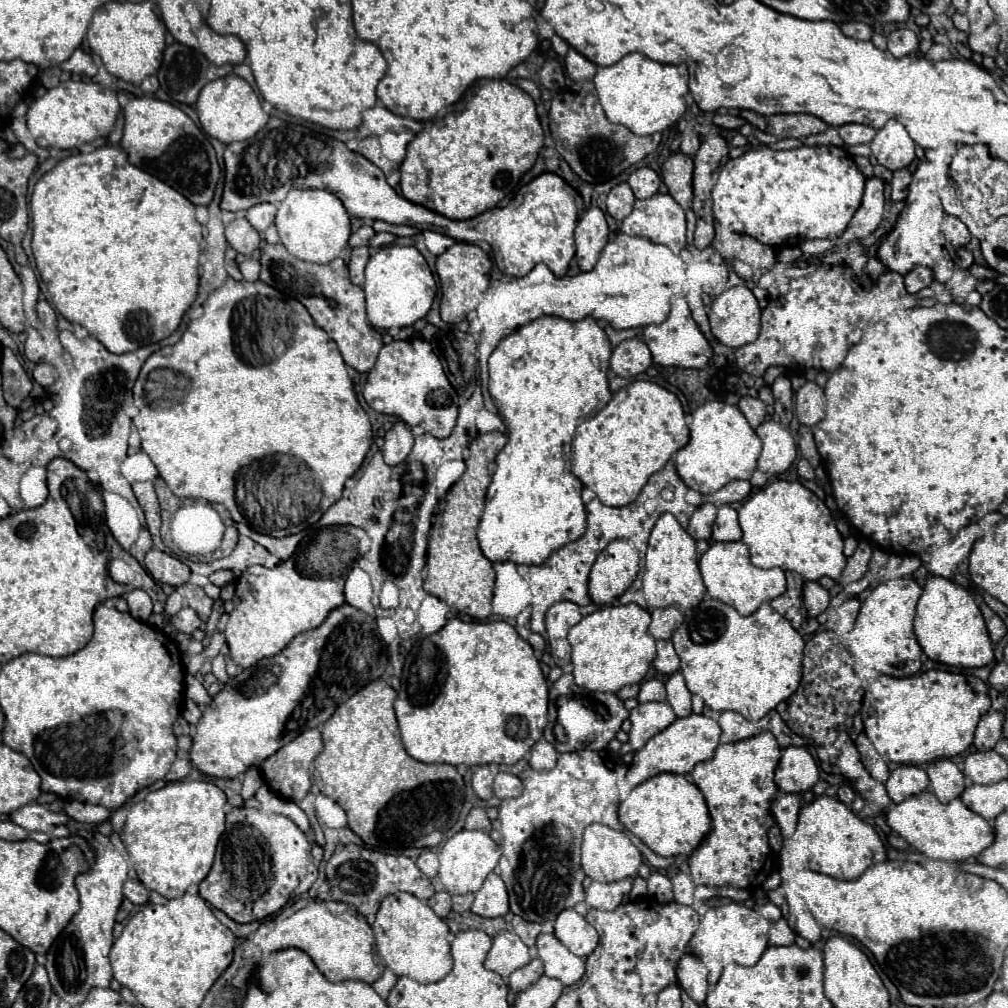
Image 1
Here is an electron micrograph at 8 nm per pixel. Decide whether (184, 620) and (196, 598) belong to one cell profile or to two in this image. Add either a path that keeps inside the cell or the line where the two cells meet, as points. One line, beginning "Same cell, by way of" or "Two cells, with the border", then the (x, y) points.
Two cells, with the border (185, 603), (189, 605), (189, 607), (195, 609), (197, 615), (199, 616), (199, 619), (201, 619), (203, 623)

